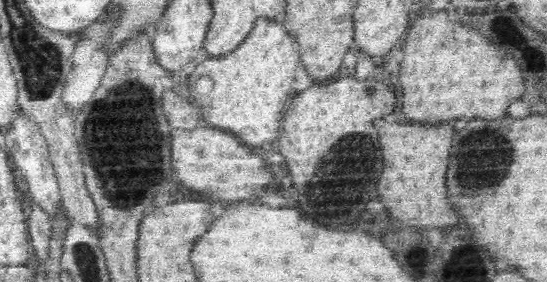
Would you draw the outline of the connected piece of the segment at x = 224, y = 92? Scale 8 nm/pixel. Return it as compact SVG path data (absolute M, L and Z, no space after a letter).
M258 17L258 21L254 23L254 29L238 45L238 49L230 50L219 56L207 55L194 69L194 73L189 75L189 77L210 77L212 79L210 105L200 109L202 117L220 129L236 133L252 147L258 147L258 145L264 145L266 141L276 139L280 135L280 115L278 113L284 111L284 103L292 89L292 79L296 75L298 63L300 63L300 47L298 47L298 41L294 39L294 35L290 35L286 31L284 19L282 17L274 17L274 19Z

